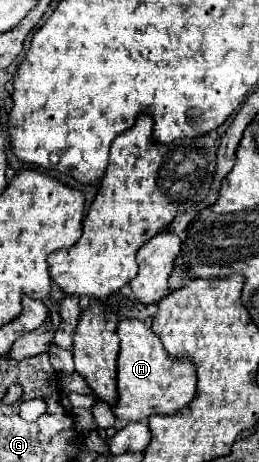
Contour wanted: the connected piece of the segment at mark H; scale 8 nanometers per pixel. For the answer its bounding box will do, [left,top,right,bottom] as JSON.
[111,320,195,422]

